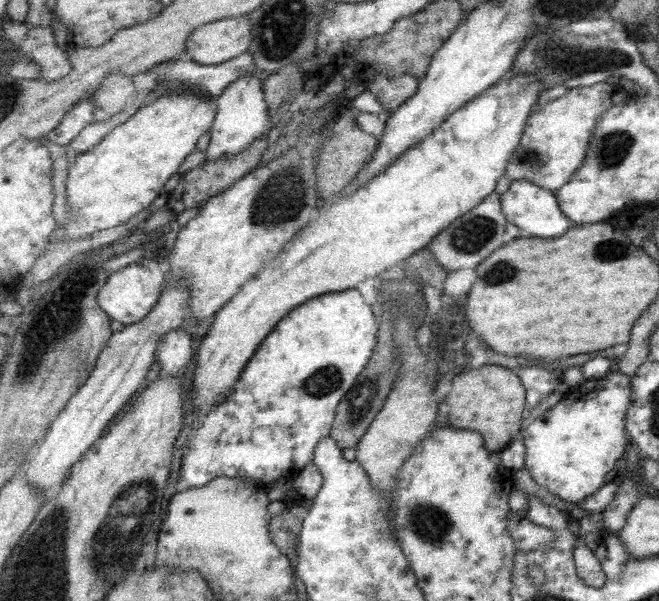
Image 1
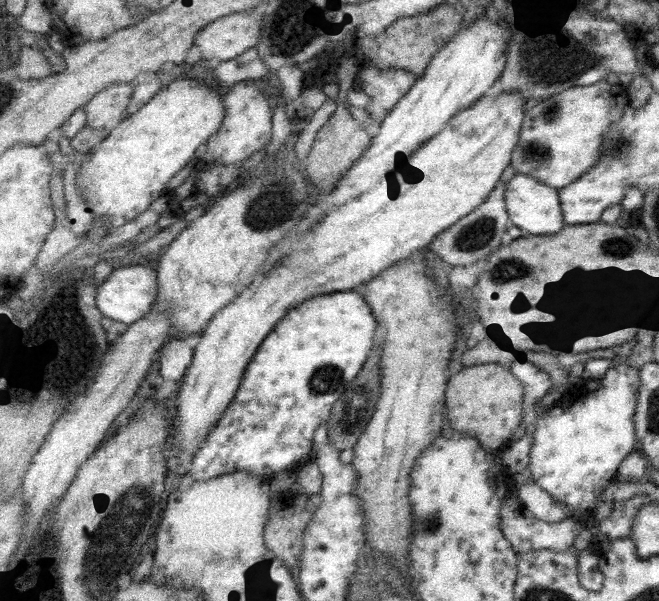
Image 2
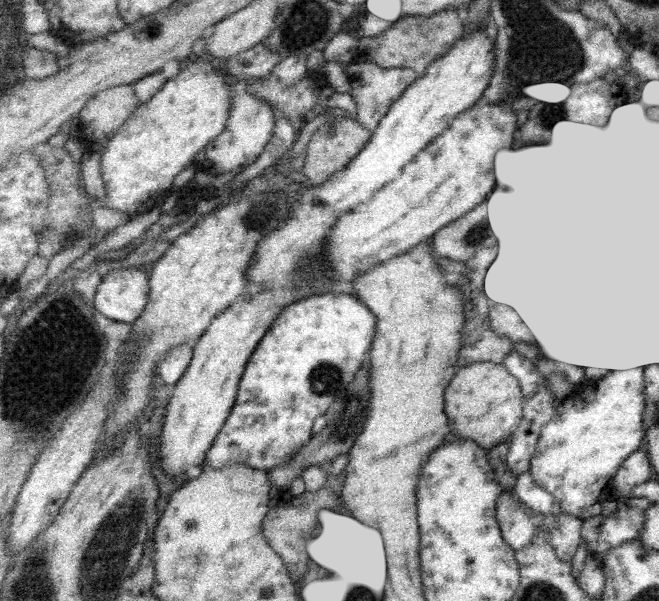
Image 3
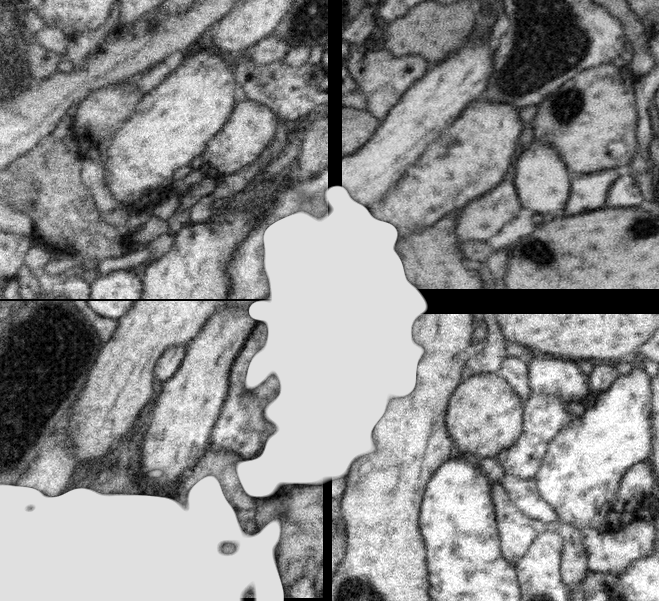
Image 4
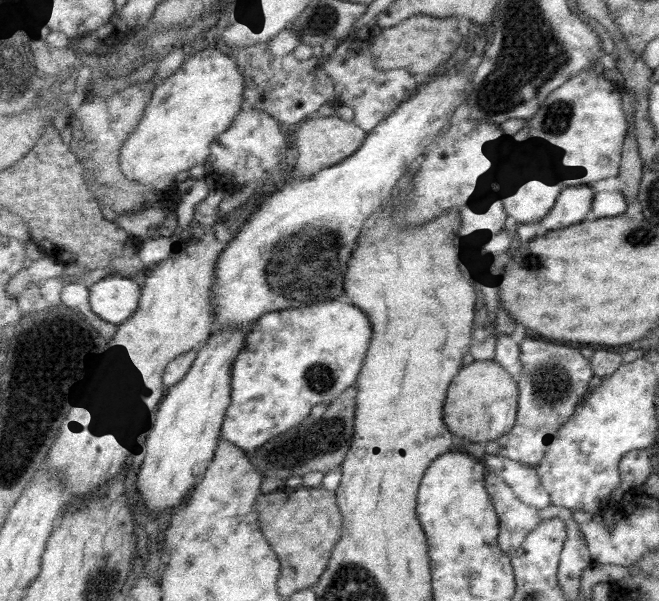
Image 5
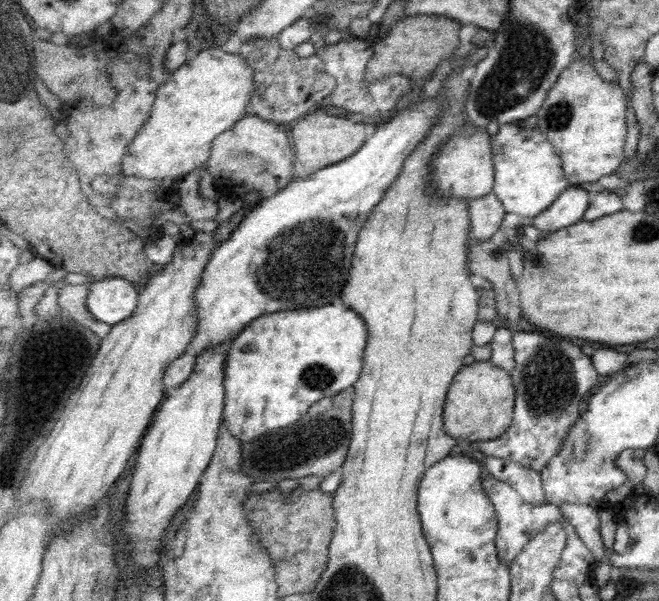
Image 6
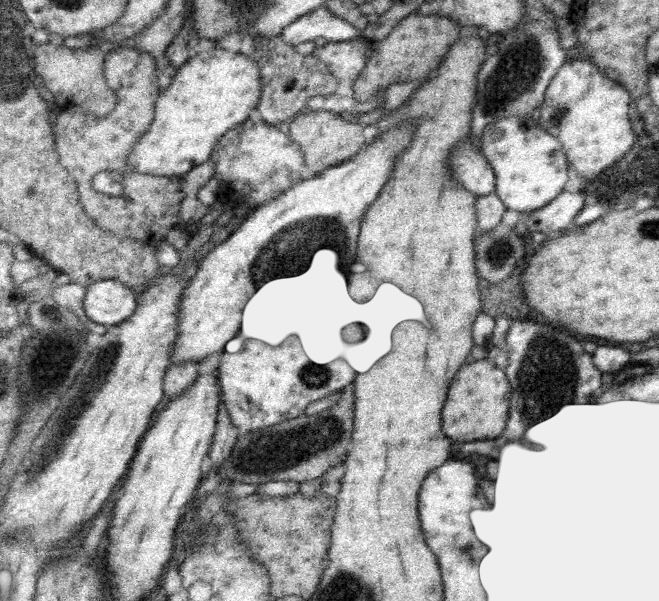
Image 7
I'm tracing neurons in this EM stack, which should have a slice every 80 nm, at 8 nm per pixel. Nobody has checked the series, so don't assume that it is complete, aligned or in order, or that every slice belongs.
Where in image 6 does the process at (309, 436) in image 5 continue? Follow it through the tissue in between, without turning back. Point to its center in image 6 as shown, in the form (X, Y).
(316, 446)

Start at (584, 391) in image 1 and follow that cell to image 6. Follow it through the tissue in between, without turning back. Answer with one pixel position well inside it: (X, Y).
(632, 411)

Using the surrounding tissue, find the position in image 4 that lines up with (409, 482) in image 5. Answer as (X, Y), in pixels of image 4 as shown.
(411, 495)

